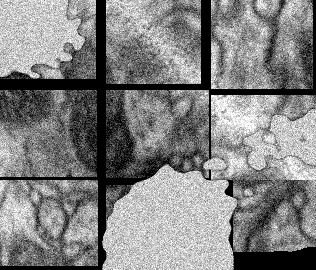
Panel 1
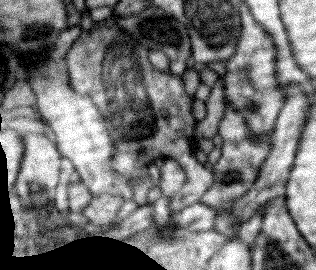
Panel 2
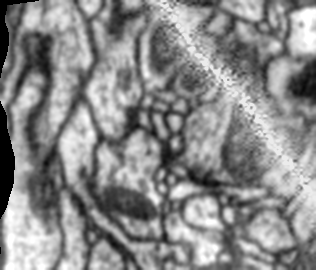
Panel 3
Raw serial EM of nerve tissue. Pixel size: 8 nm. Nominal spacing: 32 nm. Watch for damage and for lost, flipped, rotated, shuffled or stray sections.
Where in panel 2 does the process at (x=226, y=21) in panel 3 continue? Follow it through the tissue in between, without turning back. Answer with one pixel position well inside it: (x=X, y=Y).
(x=130, y=6)

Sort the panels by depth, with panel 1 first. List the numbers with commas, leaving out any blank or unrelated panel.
1, 3, 2

